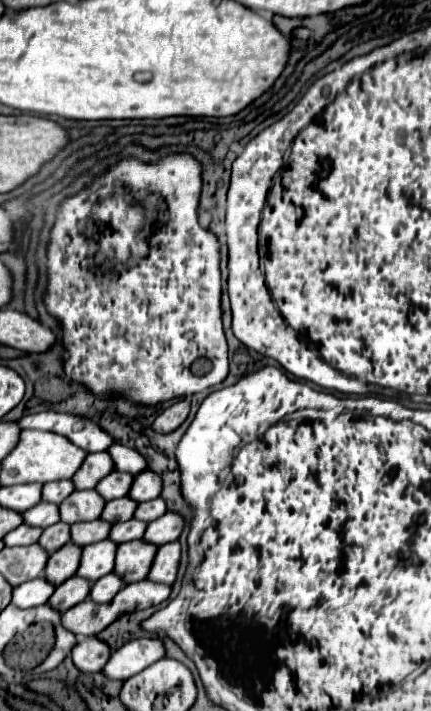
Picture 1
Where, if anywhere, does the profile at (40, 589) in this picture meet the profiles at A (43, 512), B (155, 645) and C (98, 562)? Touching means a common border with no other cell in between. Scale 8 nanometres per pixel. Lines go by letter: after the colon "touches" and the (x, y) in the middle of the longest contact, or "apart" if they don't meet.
A: apart
B: apart
C: apart

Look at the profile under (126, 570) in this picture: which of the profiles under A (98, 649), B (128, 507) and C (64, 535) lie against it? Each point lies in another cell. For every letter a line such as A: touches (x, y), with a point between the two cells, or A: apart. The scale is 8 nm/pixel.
A: apart
B: apart
C: apart

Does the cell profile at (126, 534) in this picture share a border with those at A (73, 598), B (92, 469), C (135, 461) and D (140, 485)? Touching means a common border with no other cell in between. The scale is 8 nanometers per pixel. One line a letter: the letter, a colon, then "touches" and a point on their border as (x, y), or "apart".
A: apart
B: apart
C: apart
D: apart

